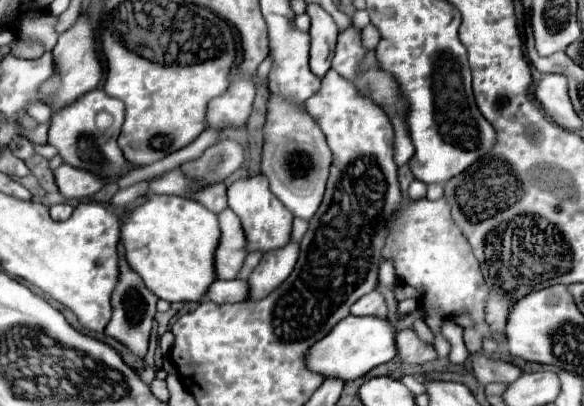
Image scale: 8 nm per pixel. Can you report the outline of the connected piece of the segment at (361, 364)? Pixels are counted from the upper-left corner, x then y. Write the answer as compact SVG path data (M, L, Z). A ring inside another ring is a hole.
M347 316L325 338L307 350L305 362L311 372L321 374L323 378L339 378L349 382L365 376L371 368L393 360L395 354L395 326L391 326L387 318Z

